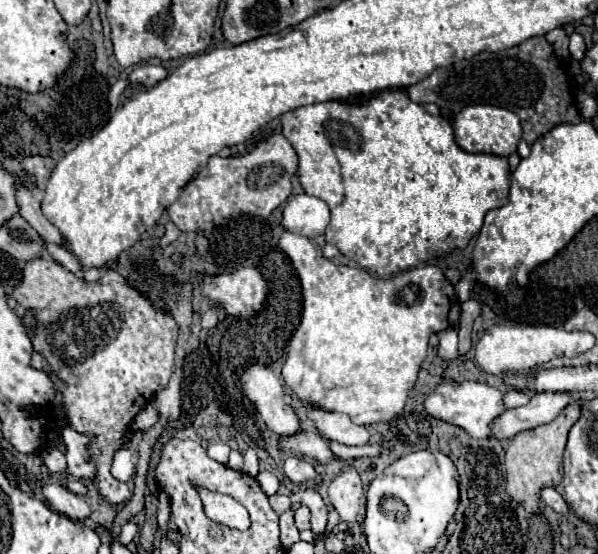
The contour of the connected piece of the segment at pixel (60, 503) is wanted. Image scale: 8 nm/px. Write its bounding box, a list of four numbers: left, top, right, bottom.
[42,482,90,520]

